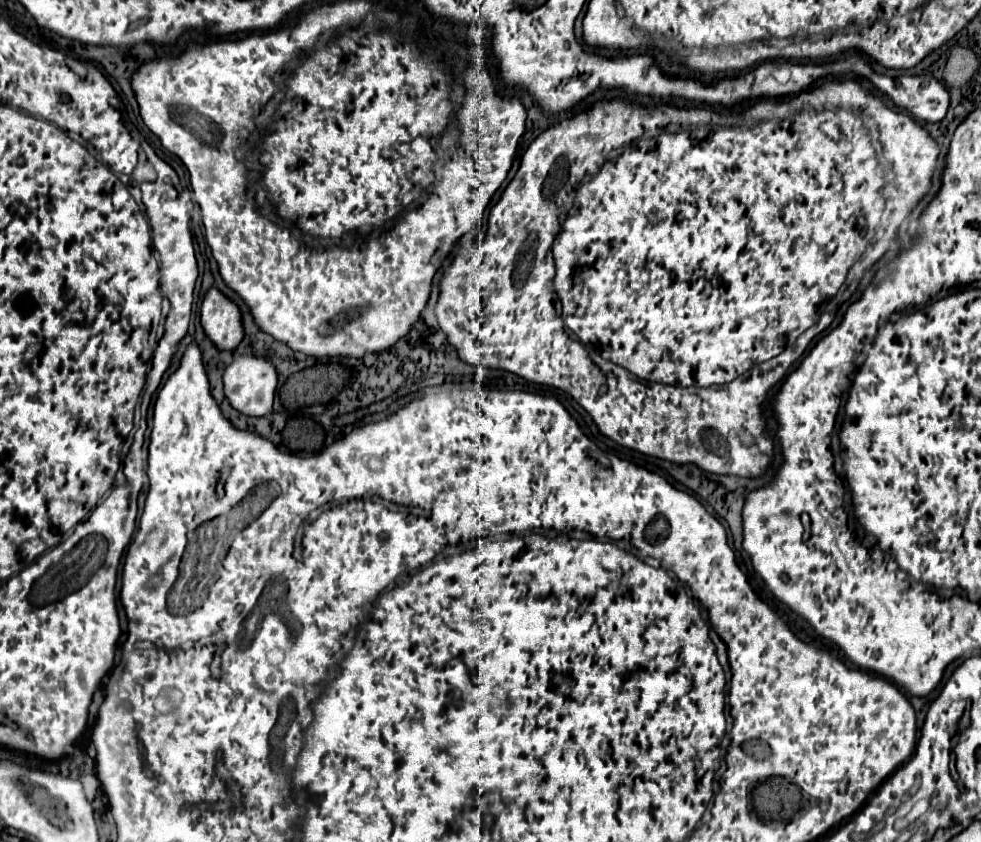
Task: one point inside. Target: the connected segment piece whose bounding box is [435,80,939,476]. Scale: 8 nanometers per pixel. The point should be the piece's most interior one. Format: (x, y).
(669, 262)

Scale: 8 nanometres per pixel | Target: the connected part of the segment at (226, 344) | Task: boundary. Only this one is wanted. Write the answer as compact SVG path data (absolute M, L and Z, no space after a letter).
M215 286L209 288L201 304L201 324L221 350L233 350L245 336L241 308Z

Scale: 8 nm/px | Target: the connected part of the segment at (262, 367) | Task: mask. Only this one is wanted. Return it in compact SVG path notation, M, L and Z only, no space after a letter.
M243 354L237 356L223 374L225 382L225 396L231 402L231 406L247 416L263 416L273 408L275 392L277 392L277 368L269 358L261 358L255 354Z

